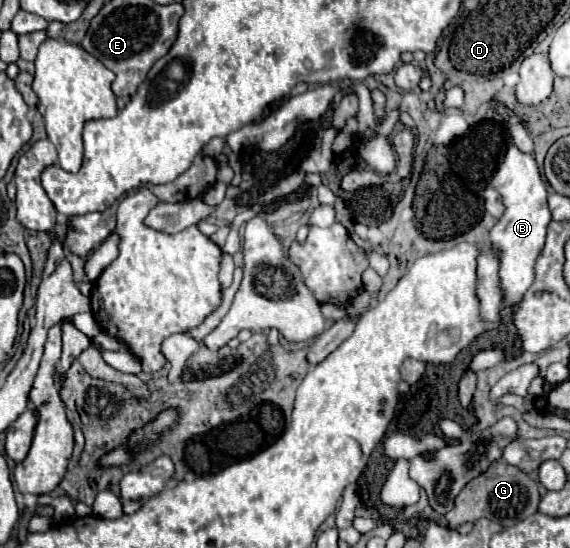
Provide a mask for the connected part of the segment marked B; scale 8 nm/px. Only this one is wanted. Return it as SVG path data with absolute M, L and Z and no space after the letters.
M513 144L507 148L503 162L491 180L491 186L503 196L503 204L505 204L505 214L491 228L489 244L497 252L499 262L501 262L499 278L501 278L501 288L505 292L503 322L509 324L511 306L521 300L523 292L533 282L533 264L545 244L547 224L551 222L551 212L547 206L547 186L539 174L533 154L523 154Z

